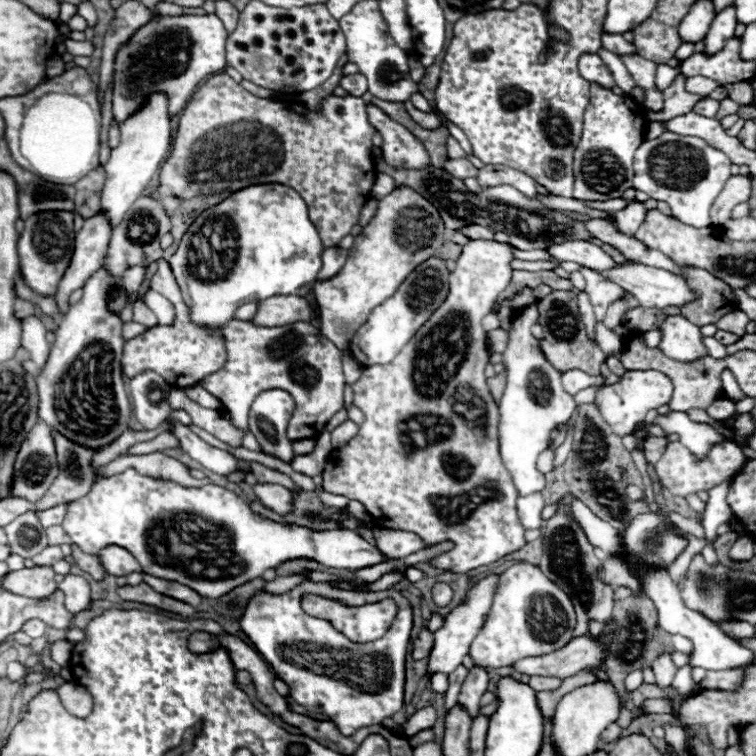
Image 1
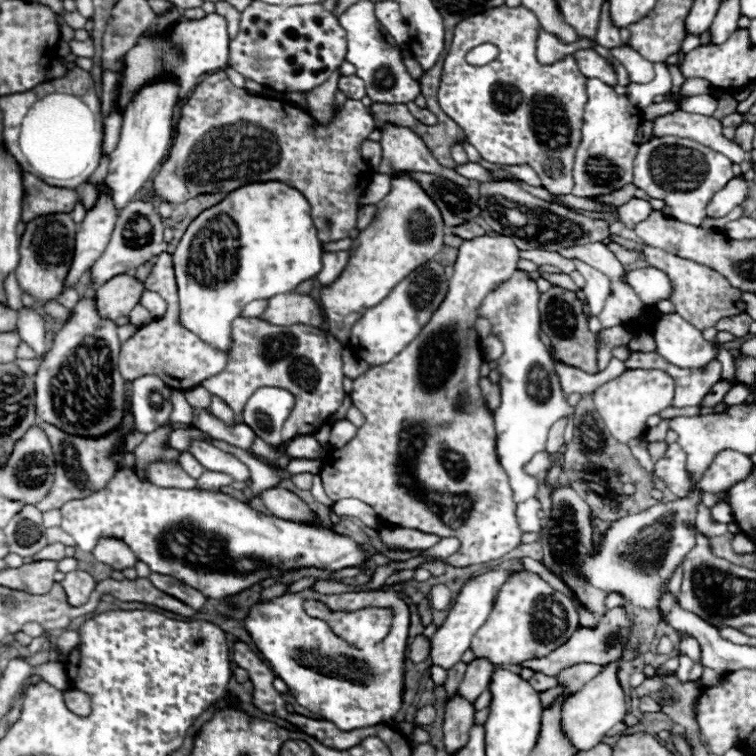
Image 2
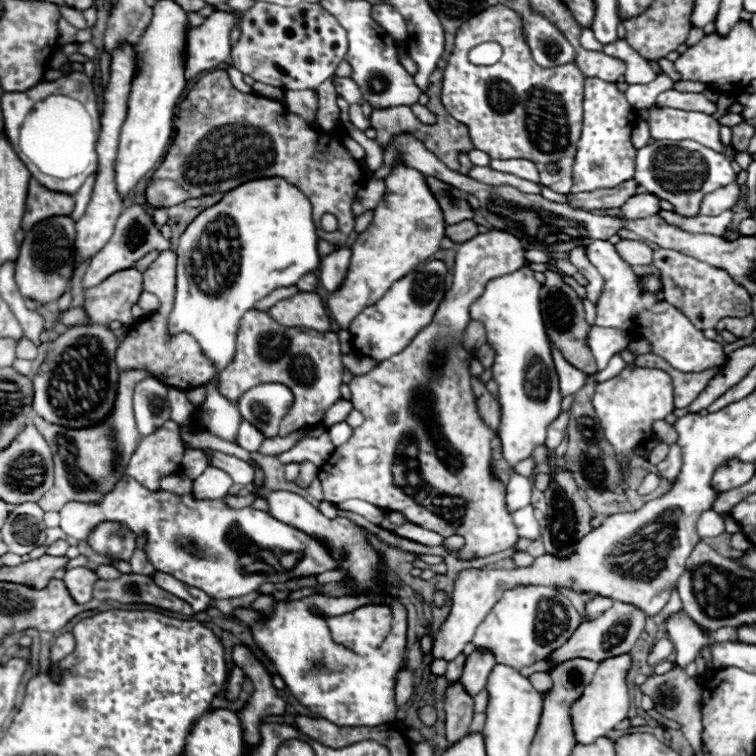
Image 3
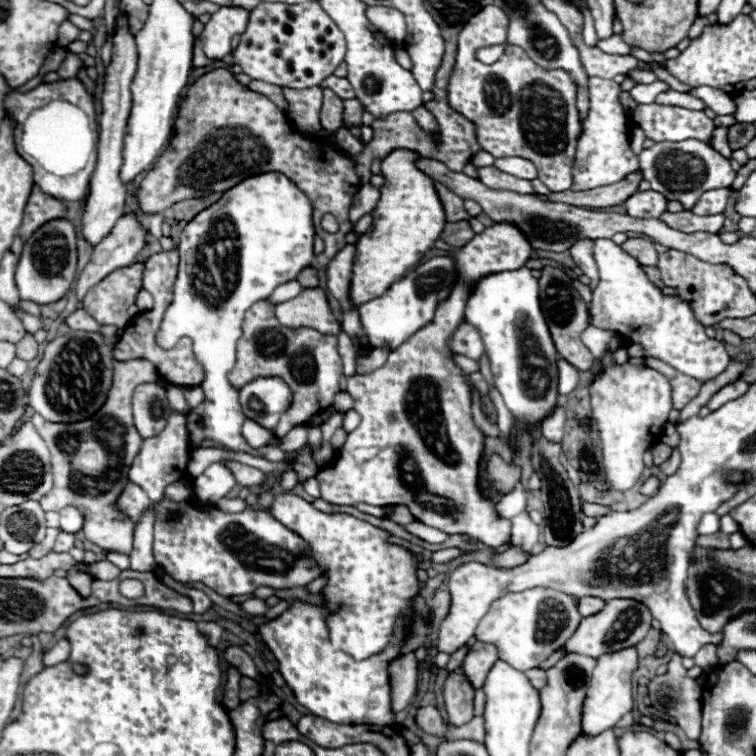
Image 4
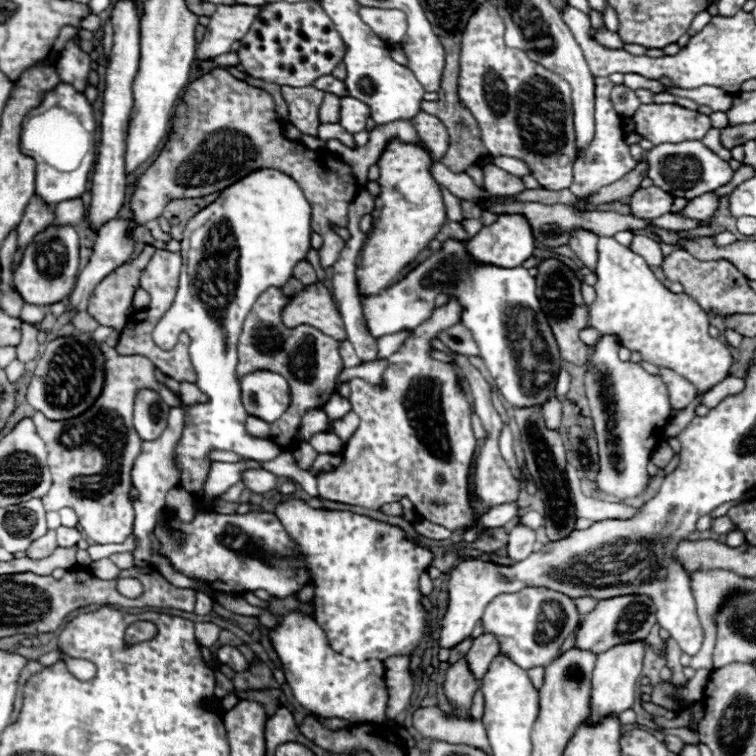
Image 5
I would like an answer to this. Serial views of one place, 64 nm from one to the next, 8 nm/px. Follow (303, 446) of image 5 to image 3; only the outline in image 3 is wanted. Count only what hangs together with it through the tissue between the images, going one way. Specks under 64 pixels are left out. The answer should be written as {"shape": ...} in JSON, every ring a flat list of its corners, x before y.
{"shape":[[305,461,305,469,300,471,298,478,296,478,296,482,298,482,298,486,302,488,306,488,306,486,310,486,311,482,317,478,318,470,316,466,314,466,311,462]]}

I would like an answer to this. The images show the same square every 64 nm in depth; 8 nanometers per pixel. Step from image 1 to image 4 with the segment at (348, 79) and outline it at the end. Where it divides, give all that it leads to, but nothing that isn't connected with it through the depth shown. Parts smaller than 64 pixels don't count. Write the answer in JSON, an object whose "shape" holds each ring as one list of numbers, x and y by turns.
{"shape":[[330,76,326,78,320,86,326,86,326,88,332,88,342,100,354,100,356,98,356,92,352,88,352,84,346,80,346,78,338,78,338,76]]}

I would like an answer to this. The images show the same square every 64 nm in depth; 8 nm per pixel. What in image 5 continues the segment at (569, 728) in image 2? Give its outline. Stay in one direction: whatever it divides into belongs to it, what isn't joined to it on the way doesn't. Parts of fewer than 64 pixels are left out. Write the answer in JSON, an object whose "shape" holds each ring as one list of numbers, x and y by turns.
{"shape":[[644,642,638,644,622,644,618,648,610,648,610,652,602,652,596,658,596,666,592,672,592,694,590,694,590,714,586,722,590,726,600,724,608,714,620,716,624,710,632,708,634,702,634,688,642,672,642,658,644,658]]}

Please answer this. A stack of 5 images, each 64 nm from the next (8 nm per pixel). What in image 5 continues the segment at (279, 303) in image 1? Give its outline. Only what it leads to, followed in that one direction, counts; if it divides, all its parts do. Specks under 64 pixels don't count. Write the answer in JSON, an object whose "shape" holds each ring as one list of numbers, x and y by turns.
{"shape":[[322,282,306,286,282,308,282,324,288,328,308,324,336,340,346,338,342,316,334,306,330,290]]}

